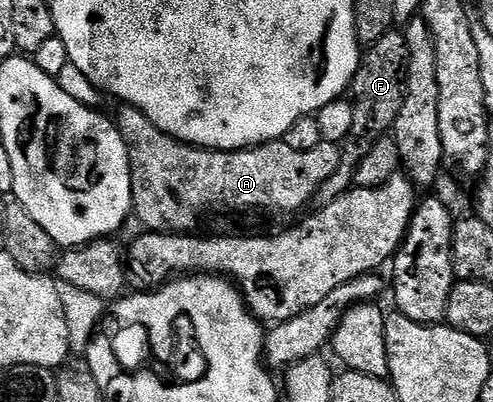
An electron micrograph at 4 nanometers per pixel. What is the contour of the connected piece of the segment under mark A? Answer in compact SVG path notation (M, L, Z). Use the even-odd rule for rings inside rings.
M128 105L120 108L122 111L115 115L115 122L119 133L123 137L123 141L127 145L127 153L129 154L129 168L131 169L131 189L133 190L133 206L132 214L137 215L137 219L142 223L145 231L164 232L168 229L173 233L189 233L194 230L193 227L197 223L200 215L205 215L208 211L301 211L310 202L314 202L318 189L325 184L331 176L336 173L341 164L342 148L335 143L321 142L315 145L315 149L291 149L291 145L287 145L283 141L274 141L272 143L260 143L258 147L244 147L241 151L213 151L209 147L190 147L187 143L180 143L178 139L173 139L169 135L165 135L157 128L143 112Z

